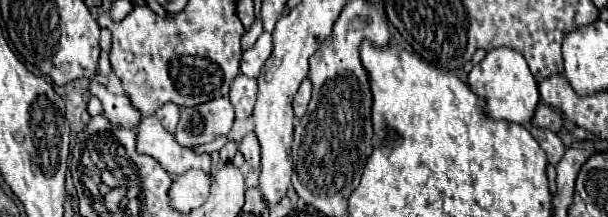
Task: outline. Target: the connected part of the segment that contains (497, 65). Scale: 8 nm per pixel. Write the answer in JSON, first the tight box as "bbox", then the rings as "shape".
{"bbox":[468,47,540,123],"shape":[[[498,47],[486,53],[486,57],[468,73],[468,87],[484,99],[484,115],[490,119],[506,119],[514,123],[528,123],[540,101],[538,85],[526,65],[526,59],[508,47]]]}

